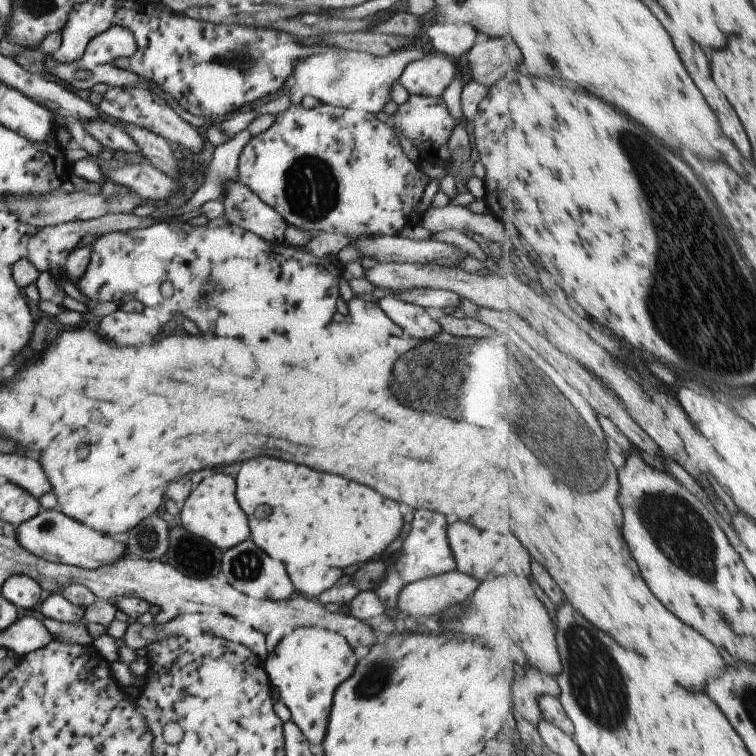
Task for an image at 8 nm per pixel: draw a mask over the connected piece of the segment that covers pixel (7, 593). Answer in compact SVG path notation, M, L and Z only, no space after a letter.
M26 574L10 576L2 584L1 592L4 598L8 598L20 610L34 608L40 602L42 596L40 584L30 576L26 576Z

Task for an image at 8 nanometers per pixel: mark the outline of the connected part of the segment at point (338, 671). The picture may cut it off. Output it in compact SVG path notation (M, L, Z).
M298 628L284 634L276 650L262 662L272 686L279 692L280 701L291 712L291 721L300 728L312 748L322 747L336 688L352 676L356 655L344 636L322 628Z

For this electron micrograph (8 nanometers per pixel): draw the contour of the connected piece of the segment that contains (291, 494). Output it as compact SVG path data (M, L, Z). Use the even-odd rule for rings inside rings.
M268 456L240 462L235 497L247 516L251 539L268 556L282 564L302 564L306 556L306 564L316 562L347 571L361 567L380 552L398 553L404 542L398 537L402 514L415 511L338 474Z

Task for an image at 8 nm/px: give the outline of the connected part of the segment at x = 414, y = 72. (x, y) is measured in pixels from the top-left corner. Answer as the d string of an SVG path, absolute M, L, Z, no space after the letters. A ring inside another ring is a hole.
M436 52L434 56L412 61L402 74L402 86L406 88L409 95L442 97L454 78L455 61Z

